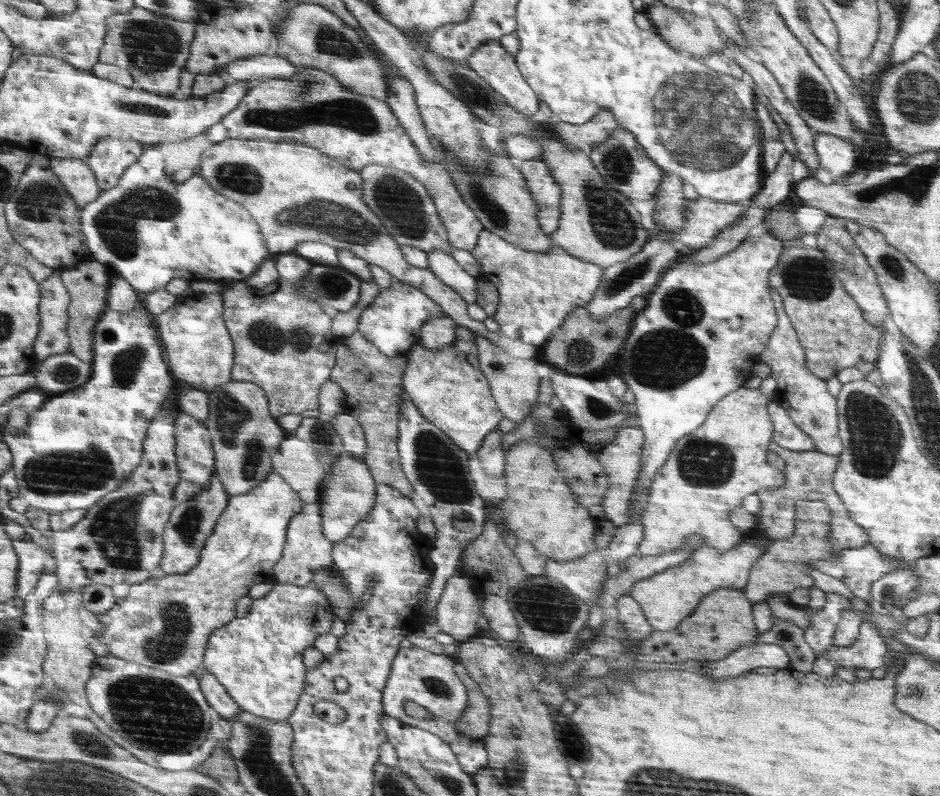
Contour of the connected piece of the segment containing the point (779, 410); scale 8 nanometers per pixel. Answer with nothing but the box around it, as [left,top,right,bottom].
[770,405,815,452]

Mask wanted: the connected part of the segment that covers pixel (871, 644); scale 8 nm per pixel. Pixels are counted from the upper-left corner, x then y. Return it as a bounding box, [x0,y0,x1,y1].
[813,620,891,678]

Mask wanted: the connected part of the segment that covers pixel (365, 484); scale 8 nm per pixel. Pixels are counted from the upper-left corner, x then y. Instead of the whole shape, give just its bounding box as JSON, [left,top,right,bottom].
[320,452,378,543]

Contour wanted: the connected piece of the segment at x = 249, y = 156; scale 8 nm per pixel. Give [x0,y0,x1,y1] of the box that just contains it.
[201,139,499,346]

